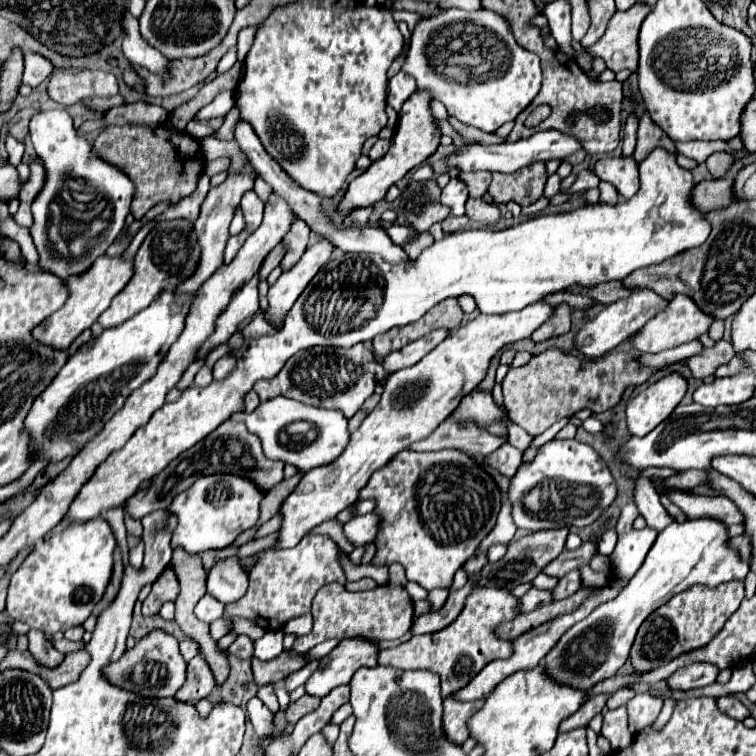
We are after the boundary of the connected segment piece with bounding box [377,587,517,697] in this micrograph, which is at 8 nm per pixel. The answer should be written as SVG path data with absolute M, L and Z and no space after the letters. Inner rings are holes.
M477 587L467 597L465 609L455 619L455 623L431 635L413 635L407 643L395 649L381 651L377 663L399 667L399 669L429 669L441 677L441 693L443 697L449 697L455 691L463 689L487 663L511 655L511 649L505 649L511 641L497 639L493 631L499 623L511 621L515 617L513 613L515 605L517 599L509 593L509 589Z

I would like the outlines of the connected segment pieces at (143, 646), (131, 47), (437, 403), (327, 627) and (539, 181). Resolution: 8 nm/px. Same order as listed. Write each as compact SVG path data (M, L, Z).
M151 631L147 637L143 637L133 649L125 651L125 655L111 663L105 669L107 679L127 691L133 691L143 697L175 697L179 687L185 681L187 663L179 653L179 643L175 637L163 633L163 631Z
M131 13L123 15L123 53L131 63L137 63L151 73L159 73L167 79L169 61L157 49L147 45L147 41L143 41L139 33L139 23Z
M535 303L517 313L479 315L477 319L451 331L447 339L427 353L417 365L393 373L385 381L379 405L361 423L359 431L351 435L343 455L329 465L307 471L295 491L281 503L279 513L283 519L273 549L295 547L313 527L337 517L337 513L353 505L359 499L359 491L377 469L385 467L389 459L407 449L411 443L427 437L455 411L459 401L485 379L489 363L497 351L527 339L553 315L553 309L555 307L549 303Z
M329 583L323 585L313 597L311 615L313 615L313 631L295 639L293 643L295 653L305 653L313 649L317 643L323 643L327 639L347 639L347 637L365 637L365 639L369 637L375 641L399 639L411 627L413 601L405 591L405 587L393 583L385 583L371 591L359 591L359 593L349 593L343 585Z
M545 163L527 165L511 175L493 173L493 181L487 189L493 203L509 203L515 201L521 207L535 203L543 195L543 187L547 181Z

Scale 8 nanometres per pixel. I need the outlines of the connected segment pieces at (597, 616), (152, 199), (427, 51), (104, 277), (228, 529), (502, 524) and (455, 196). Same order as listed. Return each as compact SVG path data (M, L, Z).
M705 517L687 519L685 523L671 523L659 533L657 541L647 553L645 563L633 575L629 585L619 593L619 597L599 605L587 619L575 623L545 655L545 669L555 681L561 681L563 685L591 689L599 681L605 681L619 671L619 667L629 657L629 649L639 625L675 593L681 593L683 589L689 589L697 583L715 587L733 579L745 579L745 575L745 563L741 561L737 549L729 545L727 525L723 521Z
M111 125L97 137L95 151L101 155L101 159L125 171L131 181L141 181L135 183L137 191L131 203L131 213L135 221L143 219L145 213L161 201L173 205L191 195L197 189L201 173L205 171L201 145L195 143L191 135L173 131L167 125Z
M445 9L437 17L421 19L411 31L411 45L401 71L413 75L417 87L429 91L435 99L439 99L447 107L451 117L487 133L493 133L507 121L515 121L515 117L535 99L541 87L539 57L519 47L507 21L489 9L473 13L467 13L463 9Z
M99 257L89 271L85 271L81 277L69 279L69 299L61 309L57 309L51 317L47 317L39 327L33 329L33 337L41 343L47 343L55 349L67 349L75 337L79 337L85 329L89 329L97 317L109 307L111 299L129 283L133 277L133 257L123 259L119 257Z
M207 475L195 481L183 493L177 493L167 507L177 517L177 527L171 533L171 547L181 547L185 553L203 553L207 549L229 547L239 533L253 529L259 519L259 503L263 493L243 477Z
M508 498L503 499L501 511L499 511L499 517L497 517L497 525L493 527L493 531L483 539L483 543L479 545L483 551L487 551L491 545L495 543L509 543L515 535L517 527L515 523L511 521L511 501Z
M453 177L449 185L441 191L441 205L447 205L451 209L451 215L461 217L465 215L465 201L467 201L467 187Z

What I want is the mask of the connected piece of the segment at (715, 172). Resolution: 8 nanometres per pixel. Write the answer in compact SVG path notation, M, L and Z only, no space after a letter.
M713 153L707 159L707 167L709 167L709 173L713 179L723 177L731 169L731 165L733 165L733 157L727 153Z

